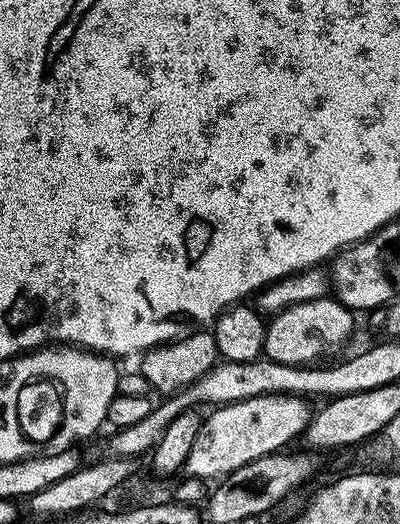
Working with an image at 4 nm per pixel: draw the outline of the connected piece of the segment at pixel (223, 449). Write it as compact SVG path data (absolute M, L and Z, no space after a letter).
M260 395L259 397L247 398L241 402L226 403L214 408L209 417L202 420L199 432L193 441L191 451L184 465L184 474L189 474L199 479L219 479L242 468L243 465L257 460L261 456L267 456L280 452L291 439L302 436L306 425L313 416L306 398L295 395Z

